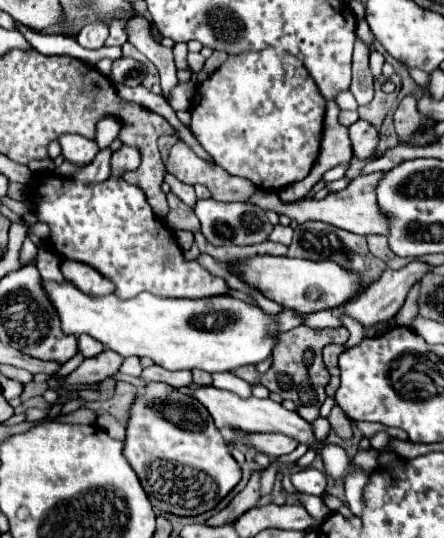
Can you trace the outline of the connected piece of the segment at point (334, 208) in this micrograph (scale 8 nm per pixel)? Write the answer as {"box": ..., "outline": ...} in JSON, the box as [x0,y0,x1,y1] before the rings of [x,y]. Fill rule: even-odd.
{"box":[250,171,390,235],"outline":[[[376,171],[376,173],[370,173],[370,175],[358,175],[356,179],[352,179],[348,183],[348,187],[344,187],[338,193],[330,193],[328,197],[324,197],[320,201],[308,197],[308,199],[304,199],[300,203],[282,203],[276,191],[258,189],[252,195],[250,203],[260,205],[262,209],[272,209],[276,213],[284,213],[290,219],[296,219],[298,223],[324,221],[324,223],[330,223],[334,227],[340,227],[340,229],[346,229],[346,231],[352,231],[352,233],[358,233],[358,235],[372,235],[372,233],[374,235],[388,235],[388,231],[390,231],[388,217],[384,215],[382,207],[376,201],[376,187],[378,187],[382,177],[384,177],[382,171]]]}

